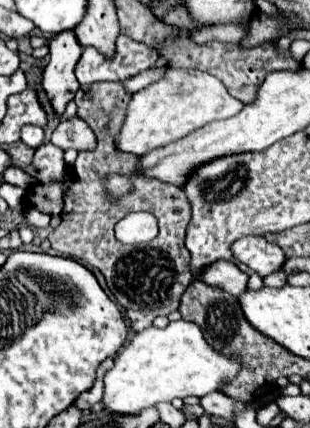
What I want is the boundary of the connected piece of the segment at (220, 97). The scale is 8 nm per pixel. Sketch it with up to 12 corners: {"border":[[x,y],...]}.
{"border":[[198,69],[134,93],[116,145],[142,155],[244,103]]}

